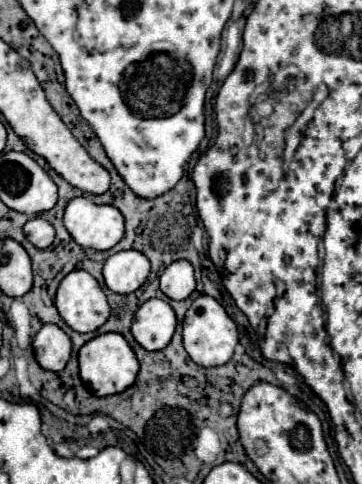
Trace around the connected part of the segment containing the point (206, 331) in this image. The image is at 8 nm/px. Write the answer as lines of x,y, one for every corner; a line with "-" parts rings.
200,295
194,299
190,309
186,311
184,325
182,325
182,335
184,335
184,349
192,357
194,363
202,367
210,365
224,365
230,361
234,355
234,347
238,345
238,329
236,323
228,317
226,309
210,295

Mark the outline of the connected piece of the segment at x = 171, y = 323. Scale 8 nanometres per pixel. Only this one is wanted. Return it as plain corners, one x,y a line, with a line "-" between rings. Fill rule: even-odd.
148,299
136,311
132,335
146,351
164,349
176,329
176,313
162,299

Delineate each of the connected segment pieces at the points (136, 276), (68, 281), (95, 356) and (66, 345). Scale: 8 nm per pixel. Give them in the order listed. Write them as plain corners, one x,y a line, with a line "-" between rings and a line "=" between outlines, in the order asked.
128,249
106,259
104,281
114,293
132,293
140,289
150,275
150,261
144,253
=
72,271
60,281
56,307
66,325
78,333
96,331
110,317
106,293
88,271
=
104,333
104,335
90,339
80,349
78,361
80,361
80,377
82,377
84,385
98,397
122,393
136,381
136,375
140,369
134,349
128,345
128,341
120,333
=
44,325
32,345
36,361
48,371
62,371
72,353
72,341
58,325

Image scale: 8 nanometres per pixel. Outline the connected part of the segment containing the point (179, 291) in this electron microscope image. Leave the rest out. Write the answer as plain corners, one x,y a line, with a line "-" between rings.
176,261
168,265
160,277
160,289
164,295
170,299
182,301
186,299
194,289
196,289
196,279
194,279
194,269
190,261

